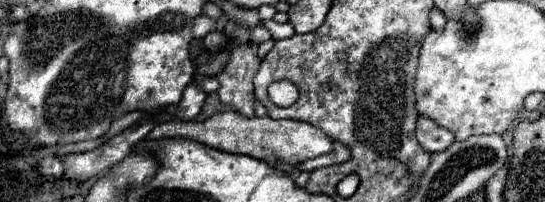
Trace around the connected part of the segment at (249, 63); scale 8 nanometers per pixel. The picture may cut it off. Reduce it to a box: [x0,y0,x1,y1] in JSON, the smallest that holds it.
[215,44,261,118]

